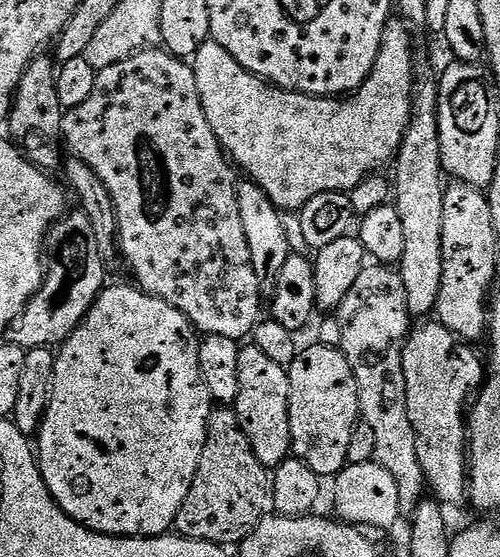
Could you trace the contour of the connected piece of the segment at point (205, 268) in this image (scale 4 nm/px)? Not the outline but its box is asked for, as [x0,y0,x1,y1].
[62,49,262,341]

